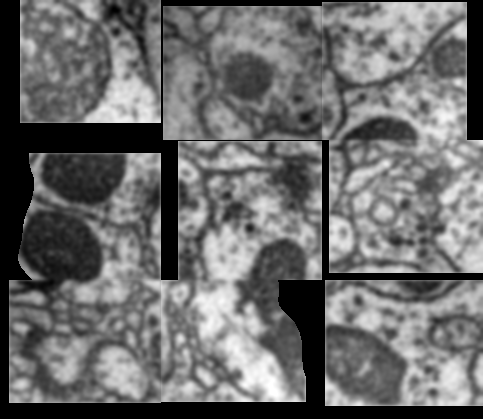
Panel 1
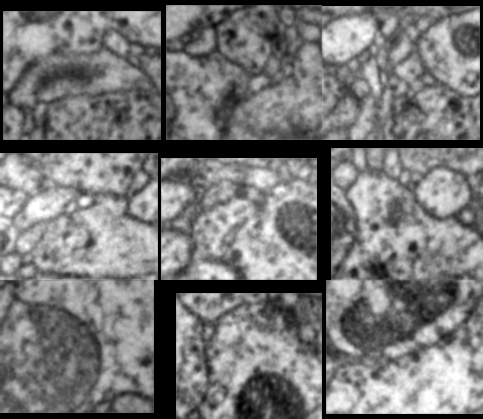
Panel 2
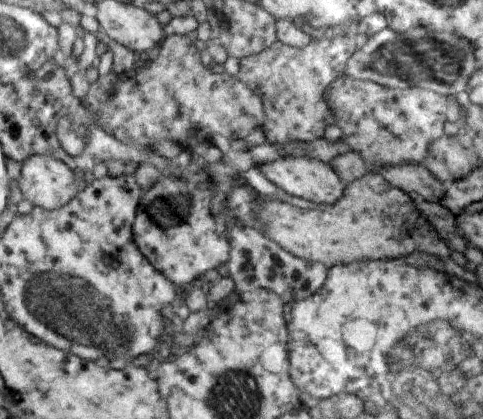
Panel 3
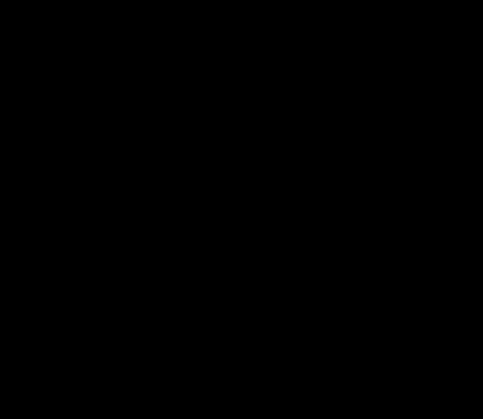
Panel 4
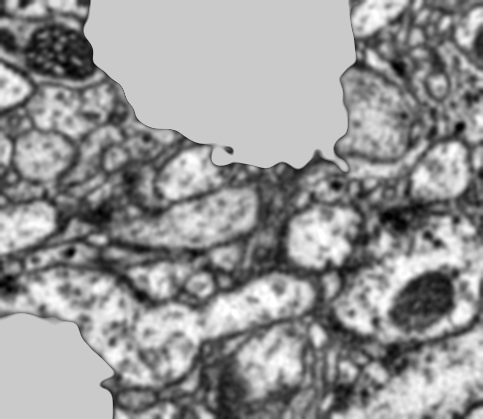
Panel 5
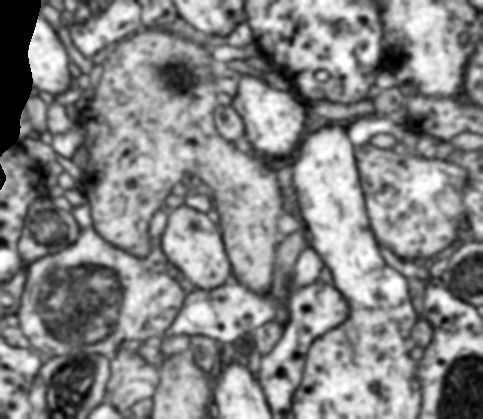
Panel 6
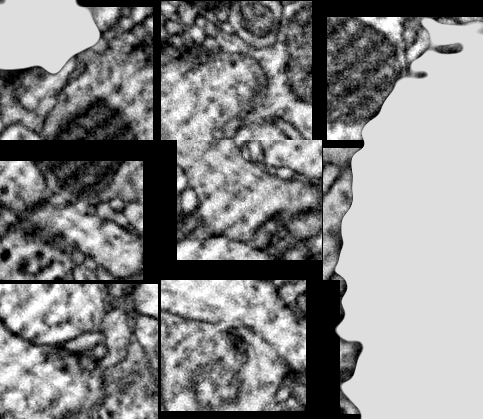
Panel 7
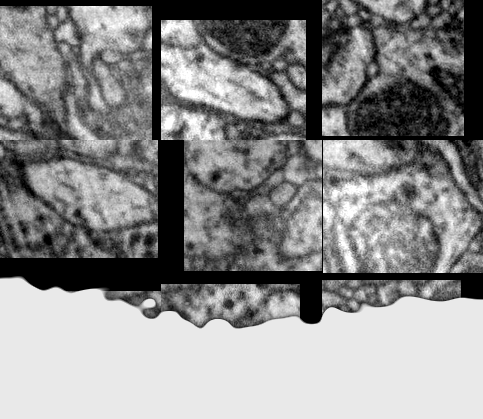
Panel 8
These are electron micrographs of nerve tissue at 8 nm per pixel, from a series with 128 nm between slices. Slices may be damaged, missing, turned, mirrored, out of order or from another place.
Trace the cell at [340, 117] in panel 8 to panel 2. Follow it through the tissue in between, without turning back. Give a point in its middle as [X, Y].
[445, 193]

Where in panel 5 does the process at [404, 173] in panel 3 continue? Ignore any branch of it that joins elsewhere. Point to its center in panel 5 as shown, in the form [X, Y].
[88, 164]

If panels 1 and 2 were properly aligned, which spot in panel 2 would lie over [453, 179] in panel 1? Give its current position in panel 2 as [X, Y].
[417, 62]

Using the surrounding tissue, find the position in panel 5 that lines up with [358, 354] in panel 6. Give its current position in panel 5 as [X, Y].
[103, 333]

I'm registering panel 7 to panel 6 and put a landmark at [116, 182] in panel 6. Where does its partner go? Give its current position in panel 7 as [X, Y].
[209, 84]

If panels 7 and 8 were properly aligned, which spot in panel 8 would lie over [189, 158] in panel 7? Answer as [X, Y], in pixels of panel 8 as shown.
[2, 43]

